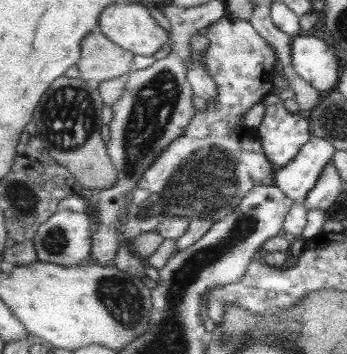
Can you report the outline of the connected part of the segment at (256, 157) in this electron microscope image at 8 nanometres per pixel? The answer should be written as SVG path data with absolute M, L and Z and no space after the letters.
M225 16L203 32L210 43L206 50L205 68L217 83L218 97L212 103L207 102L206 111L197 111L191 124L184 129L183 136L173 142L161 157L147 169L139 180L137 188L132 192L134 200L129 206L127 222L121 228L123 243L130 244L132 240L143 233L158 230L158 226L169 216L184 216L185 218L213 218L223 220L235 212L241 201L258 184L274 184L275 164L267 158L263 144L255 129L244 125L247 111L258 102L263 101L271 87L274 86L275 66L278 56L267 40L255 30L253 24L245 19Z

